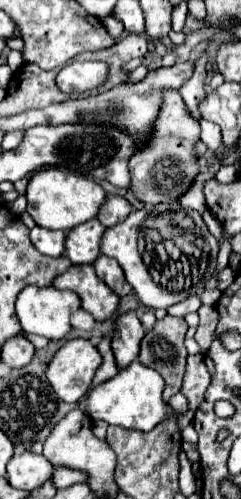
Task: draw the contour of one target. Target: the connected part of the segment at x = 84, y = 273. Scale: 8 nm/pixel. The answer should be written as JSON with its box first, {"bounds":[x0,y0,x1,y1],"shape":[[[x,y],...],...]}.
{"bounds":[53,264,119,320],"shape":[[[91,264],[71,266],[67,272],[59,274],[53,280],[53,286],[59,290],[73,290],[81,298],[81,308],[91,312],[95,320],[107,320],[113,316],[119,296],[97,278]]]}

